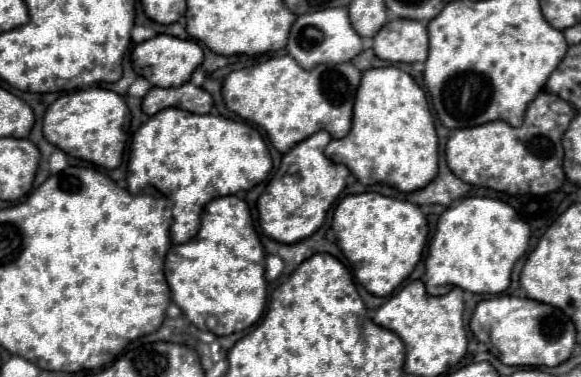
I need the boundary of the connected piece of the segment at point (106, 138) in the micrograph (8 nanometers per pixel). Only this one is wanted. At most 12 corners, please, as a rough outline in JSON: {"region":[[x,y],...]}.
{"region":[[108,89],[58,97],[44,137],[64,153],[116,169],[130,111]]}

